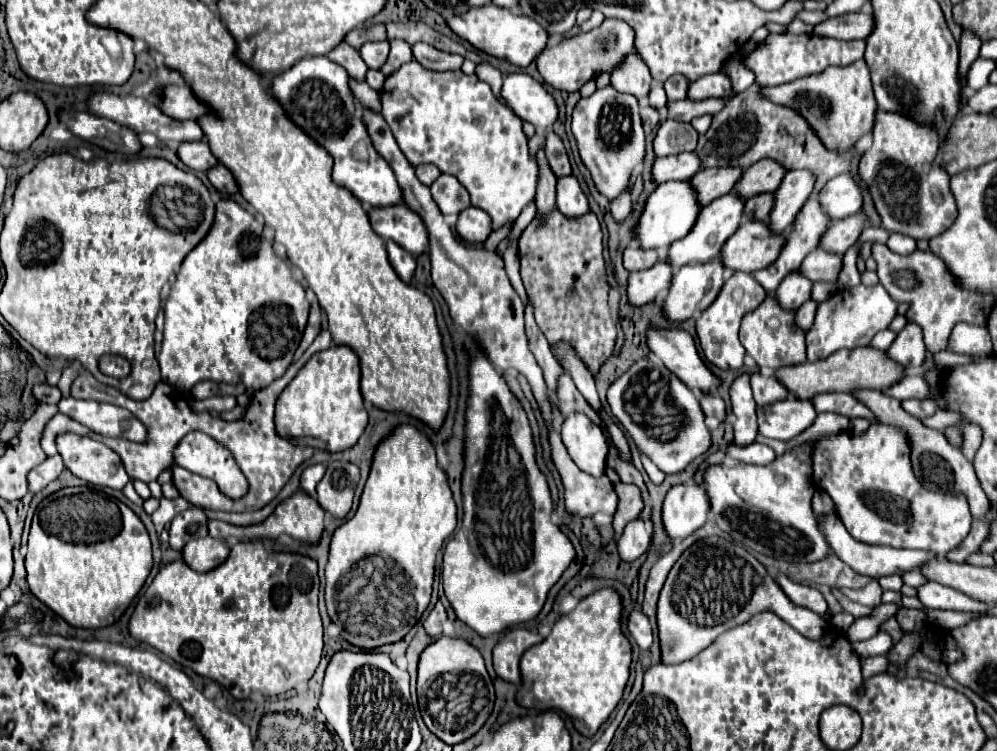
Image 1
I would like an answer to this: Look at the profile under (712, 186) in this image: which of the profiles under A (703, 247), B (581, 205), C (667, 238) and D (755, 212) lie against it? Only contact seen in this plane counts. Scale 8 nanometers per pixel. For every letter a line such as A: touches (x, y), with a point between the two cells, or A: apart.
A: touches (715, 199)
B: apart
C: touches (695, 192)
D: apart

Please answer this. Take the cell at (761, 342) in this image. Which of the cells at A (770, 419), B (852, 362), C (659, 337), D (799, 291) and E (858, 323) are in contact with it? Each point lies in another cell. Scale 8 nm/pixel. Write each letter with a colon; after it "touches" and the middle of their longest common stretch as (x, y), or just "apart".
A: apart
B: touches (789, 365)
C: apart
D: touches (782, 307)
E: touches (805, 346)

